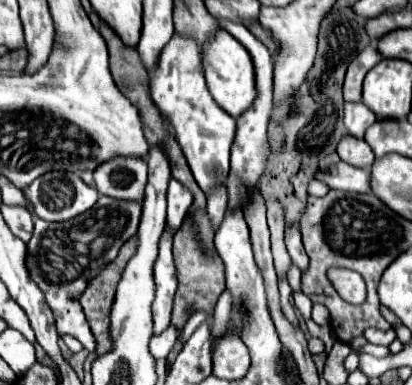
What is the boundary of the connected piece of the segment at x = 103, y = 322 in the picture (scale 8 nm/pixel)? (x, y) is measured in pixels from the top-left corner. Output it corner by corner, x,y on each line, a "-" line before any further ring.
136,237
130,243
126,243
120,249
120,255
112,263
108,263
100,271
100,275
96,275
88,283
86,291
80,297
80,303
84,307
90,329
96,337
96,355
106,353
112,345
110,335
108,335
108,311
110,311
110,305
114,299
116,283
120,281
120,271
124,271
126,261
134,255
134,251
136,251

